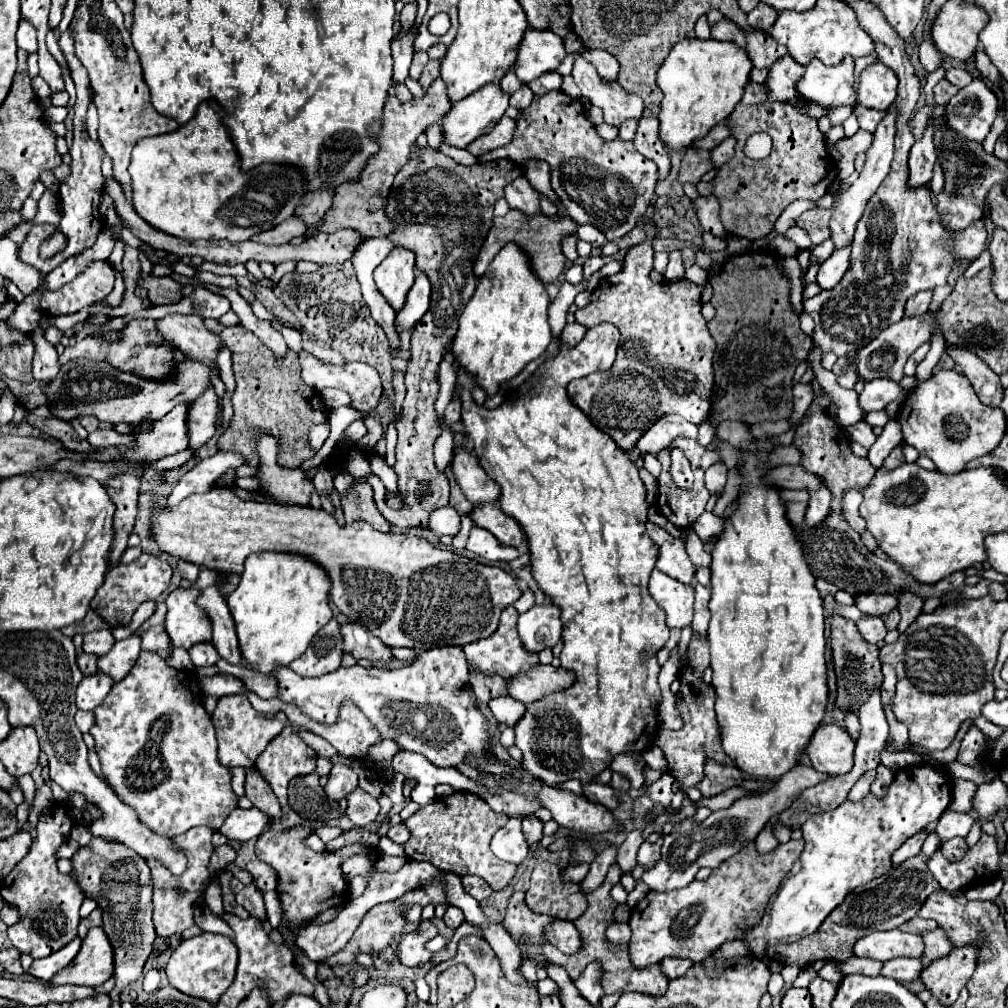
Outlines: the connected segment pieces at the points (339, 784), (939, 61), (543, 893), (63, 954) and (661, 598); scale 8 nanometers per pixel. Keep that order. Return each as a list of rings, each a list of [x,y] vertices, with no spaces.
[[[339,761],[333,763],[333,769],[331,769],[331,775],[329,775],[329,781],[325,785],[325,793],[335,799],[335,801],[341,801],[343,797],[347,797],[353,789],[357,787],[357,773],[351,771],[349,765],[341,765]]]
[[[925,39],[921,45],[919,45],[919,61],[923,63],[923,67],[927,71],[935,71],[937,67],[943,65],[943,55],[939,53],[939,49],[933,45],[933,41]]]
[[[549,861],[535,865],[525,901],[535,913],[567,921],[575,921],[587,909],[587,899],[581,893],[581,887],[571,881],[561,881],[557,865]]]
[[[75,937],[71,943],[67,943],[57,953],[53,953],[53,955],[49,955],[45,959],[35,959],[27,973],[31,977],[35,977],[35,979],[49,981],[55,973],[59,973],[63,967],[67,967],[73,961],[73,957],[79,953],[79,947],[81,947],[81,939]]]
[[[653,569],[649,579],[651,597],[665,609],[667,625],[683,629],[693,619],[693,589],[685,583],[679,583],[659,569]]]

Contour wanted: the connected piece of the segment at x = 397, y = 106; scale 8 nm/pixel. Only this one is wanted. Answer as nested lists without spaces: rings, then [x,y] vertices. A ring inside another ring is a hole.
[[[441,77],[429,87],[425,97],[421,97],[421,99],[411,99],[407,103],[401,103],[399,99],[389,97],[385,103],[385,123],[383,123],[381,141],[379,141],[381,143],[379,153],[369,159],[369,163],[361,175],[361,181],[343,183],[341,187],[337,187],[333,205],[323,215],[323,225],[319,227],[319,231],[335,233],[343,227],[351,227],[351,229],[361,231],[365,237],[391,235],[395,225],[393,225],[393,221],[389,221],[389,217],[385,217],[385,205],[387,205],[387,197],[389,197],[393,179],[399,173],[399,169],[407,163],[409,147],[413,145],[413,141],[421,133],[425,133],[425,129],[429,125],[443,121],[443,117],[449,109],[451,109],[451,101],[447,97],[447,89],[445,89],[445,83]]]

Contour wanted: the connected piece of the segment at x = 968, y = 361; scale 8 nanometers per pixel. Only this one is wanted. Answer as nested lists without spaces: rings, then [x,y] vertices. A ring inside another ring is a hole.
[[[945,349],[945,353],[963,369],[963,375],[971,381],[977,397],[987,407],[997,407],[1003,399],[1003,387],[999,383],[999,377],[977,357],[975,353],[969,353],[967,349]]]

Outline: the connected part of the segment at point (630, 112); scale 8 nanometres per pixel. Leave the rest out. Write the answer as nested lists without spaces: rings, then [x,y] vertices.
[[[575,55],[575,65],[571,75],[577,87],[581,89],[583,97],[587,97],[591,105],[597,105],[605,111],[605,123],[621,125],[629,117],[633,117],[635,121],[641,119],[645,107],[641,97],[629,95],[619,87],[619,83],[603,83],[595,67],[589,61],[585,61],[581,55]]]

